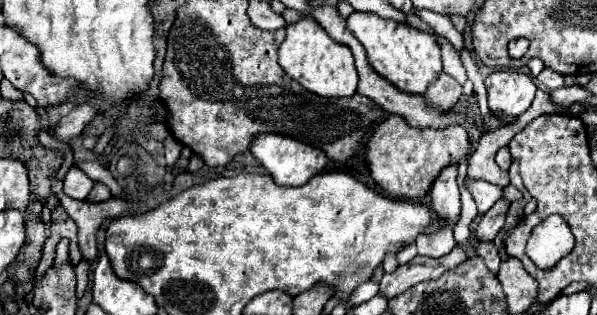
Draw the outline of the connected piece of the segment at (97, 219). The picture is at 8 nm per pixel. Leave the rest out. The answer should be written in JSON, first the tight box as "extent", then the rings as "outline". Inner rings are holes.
{"extent":[52,176,126,262],"outline":[[[53,176],[52,191],[58,198],[62,208],[66,210],[66,214],[76,222],[78,226],[78,246],[82,252],[82,258],[88,258],[90,262],[96,258],[96,234],[102,226],[104,218],[114,218],[118,216],[122,210],[126,210],[126,202],[120,198],[110,198],[104,204],[88,204],[88,202],[80,202],[80,200],[72,200],[68,196],[64,196],[63,181]]]}

